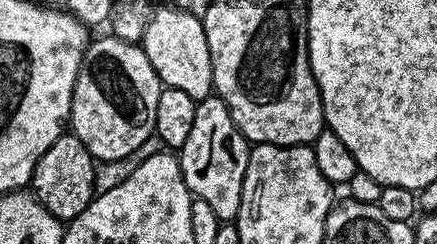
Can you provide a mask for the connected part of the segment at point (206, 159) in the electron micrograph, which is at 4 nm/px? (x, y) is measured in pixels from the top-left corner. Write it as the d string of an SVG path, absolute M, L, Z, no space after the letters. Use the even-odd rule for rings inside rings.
M211 97L197 100L192 133L188 133L188 141L184 141L180 148L182 176L191 196L204 200L220 221L234 221L238 218L250 148L251 144L246 142L232 121L232 113L223 99Z

